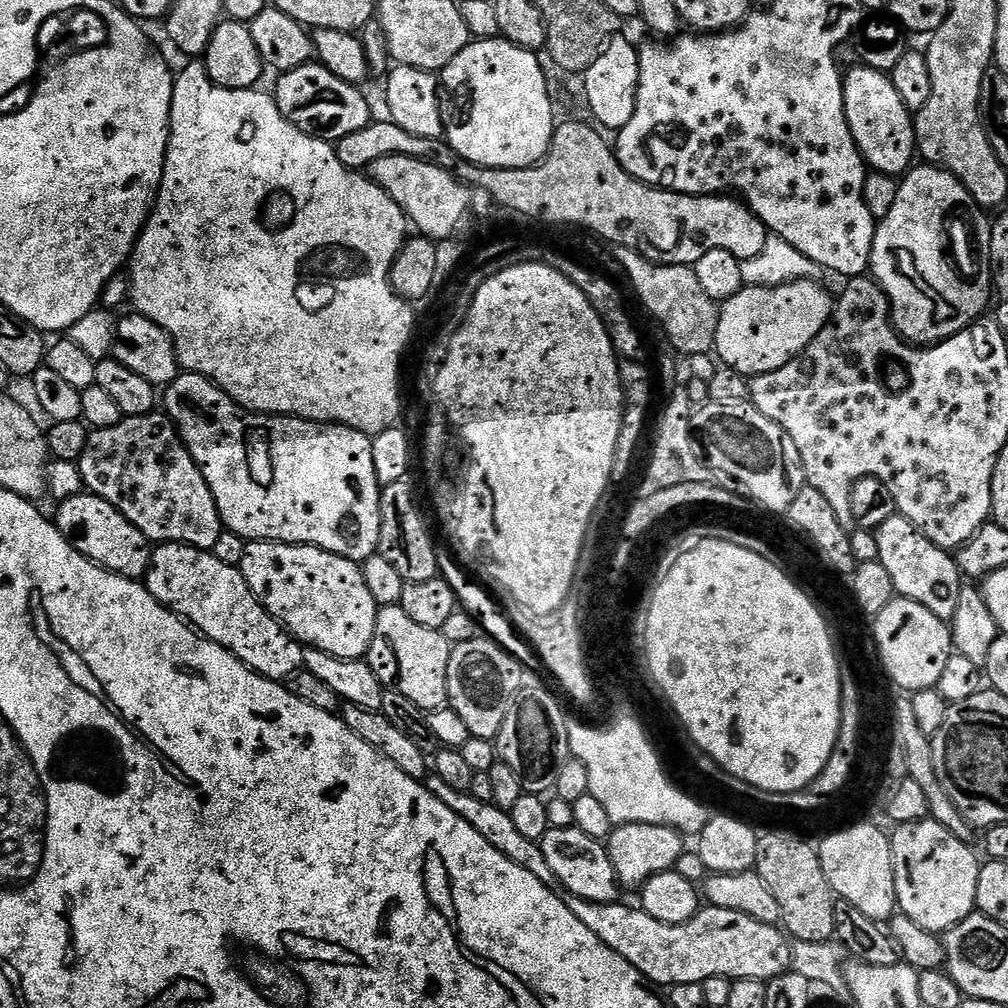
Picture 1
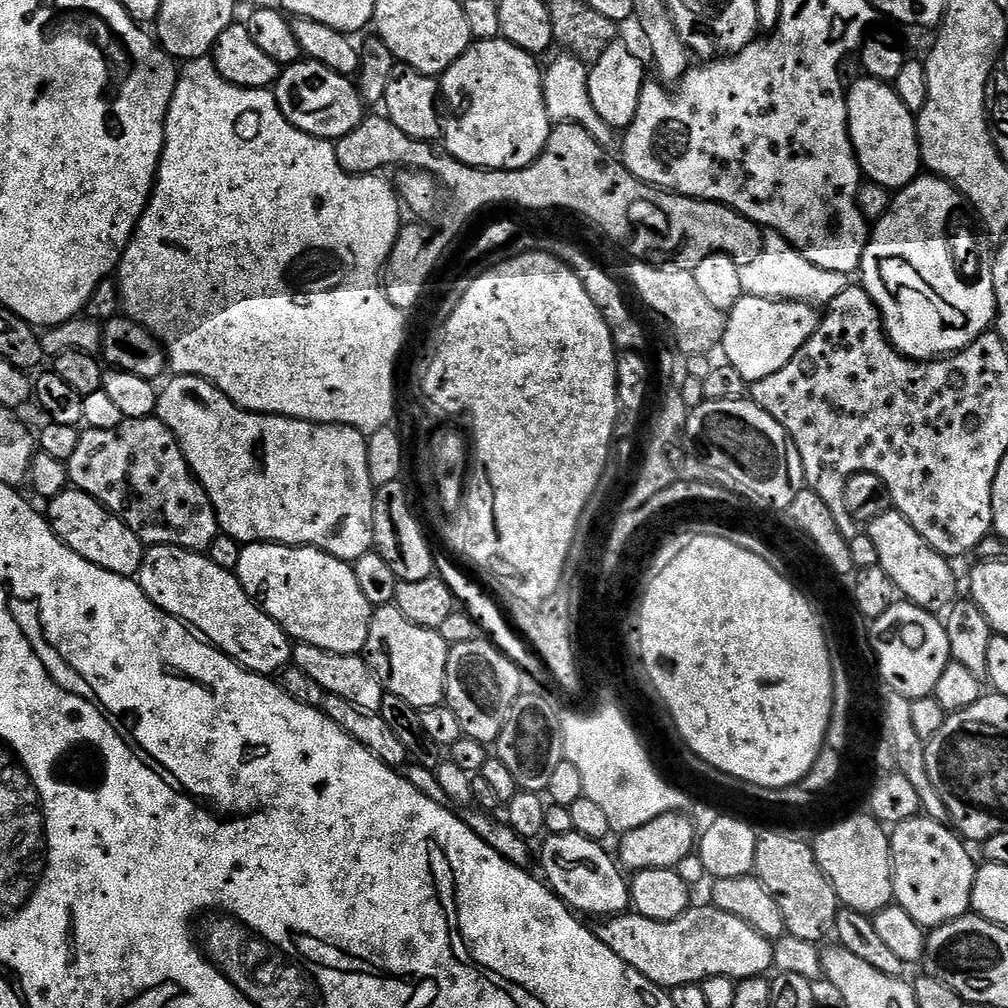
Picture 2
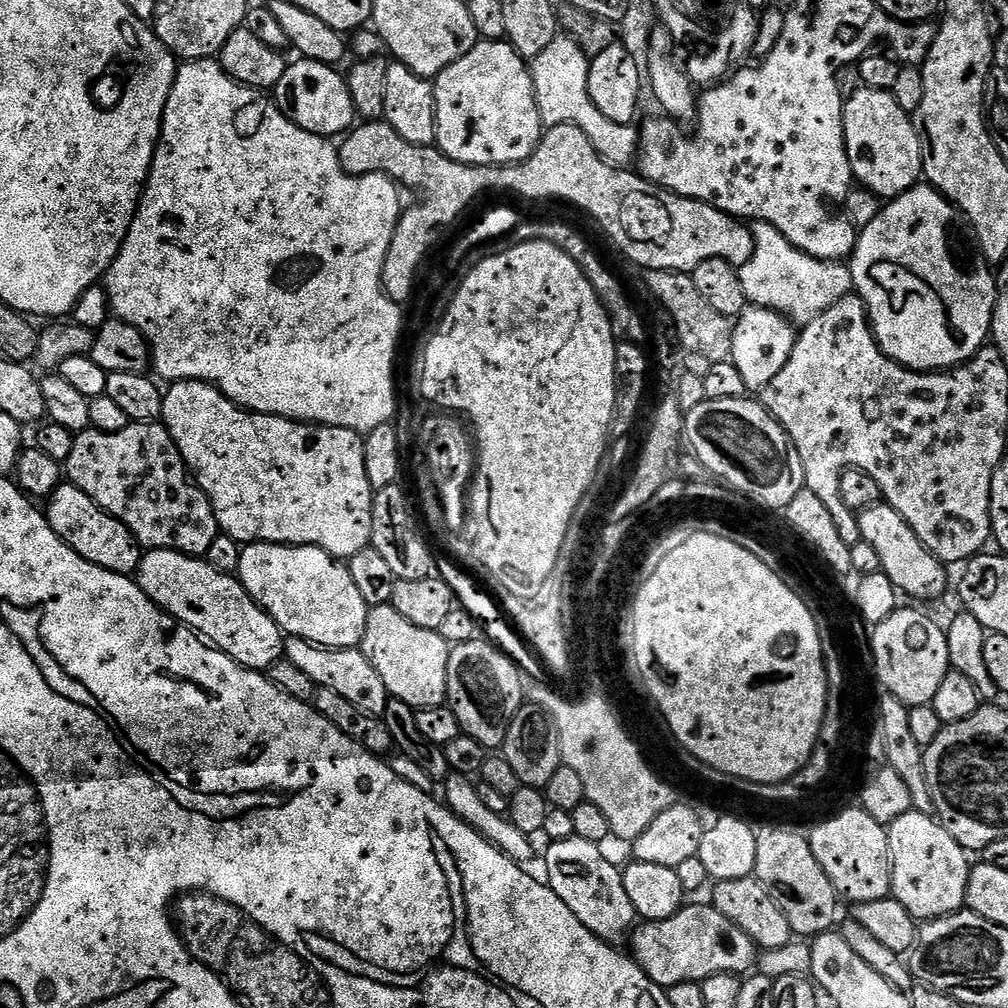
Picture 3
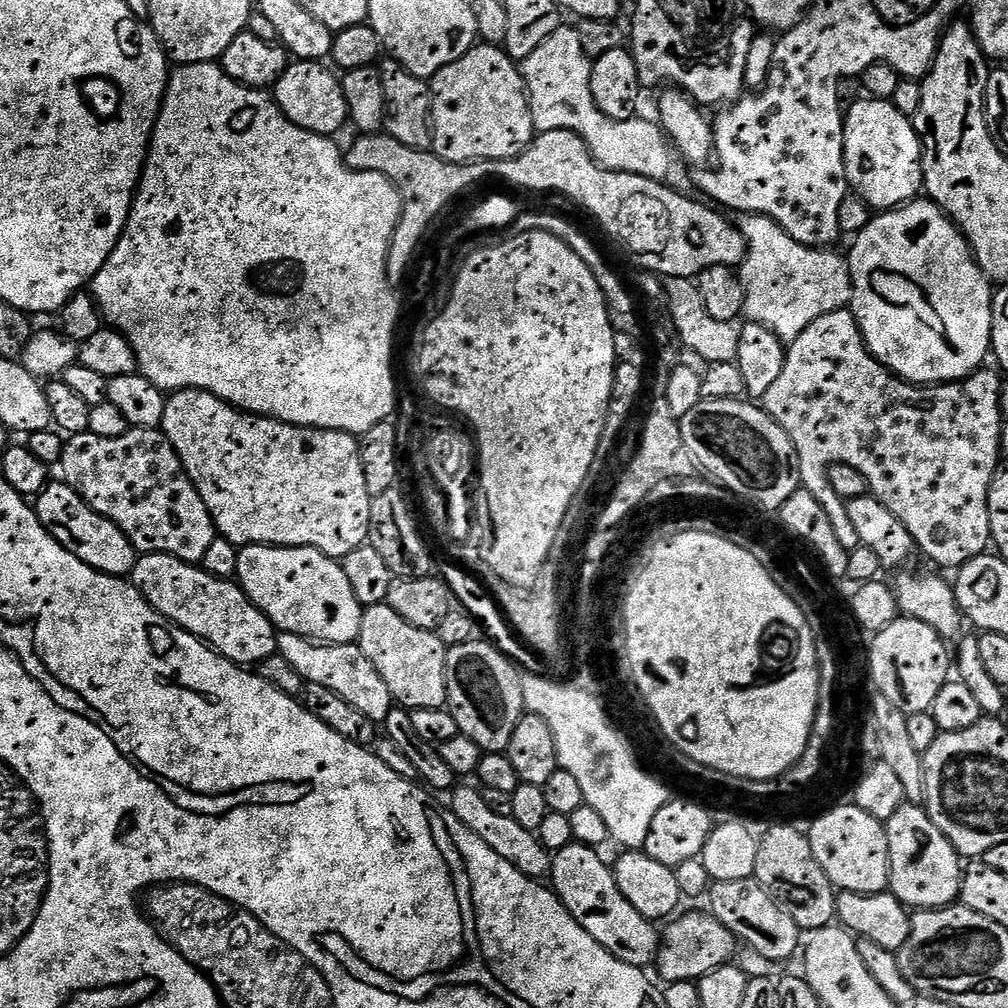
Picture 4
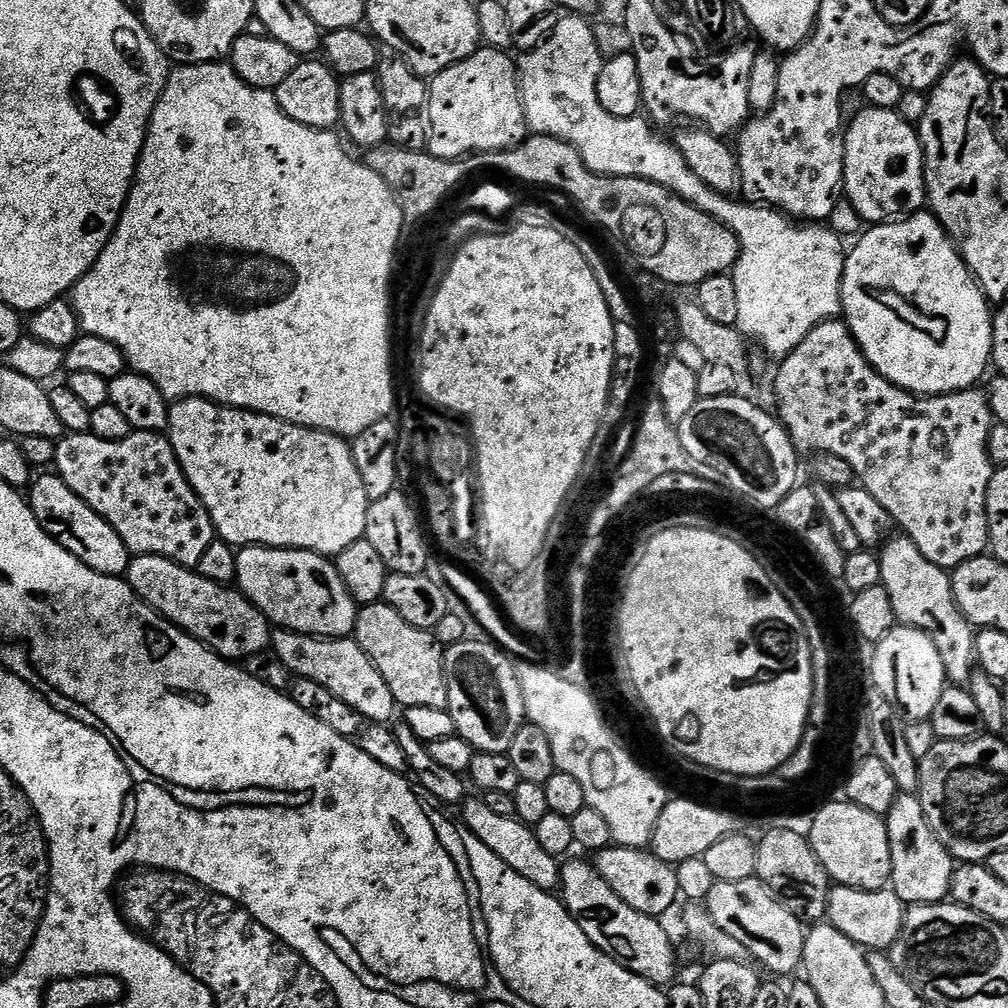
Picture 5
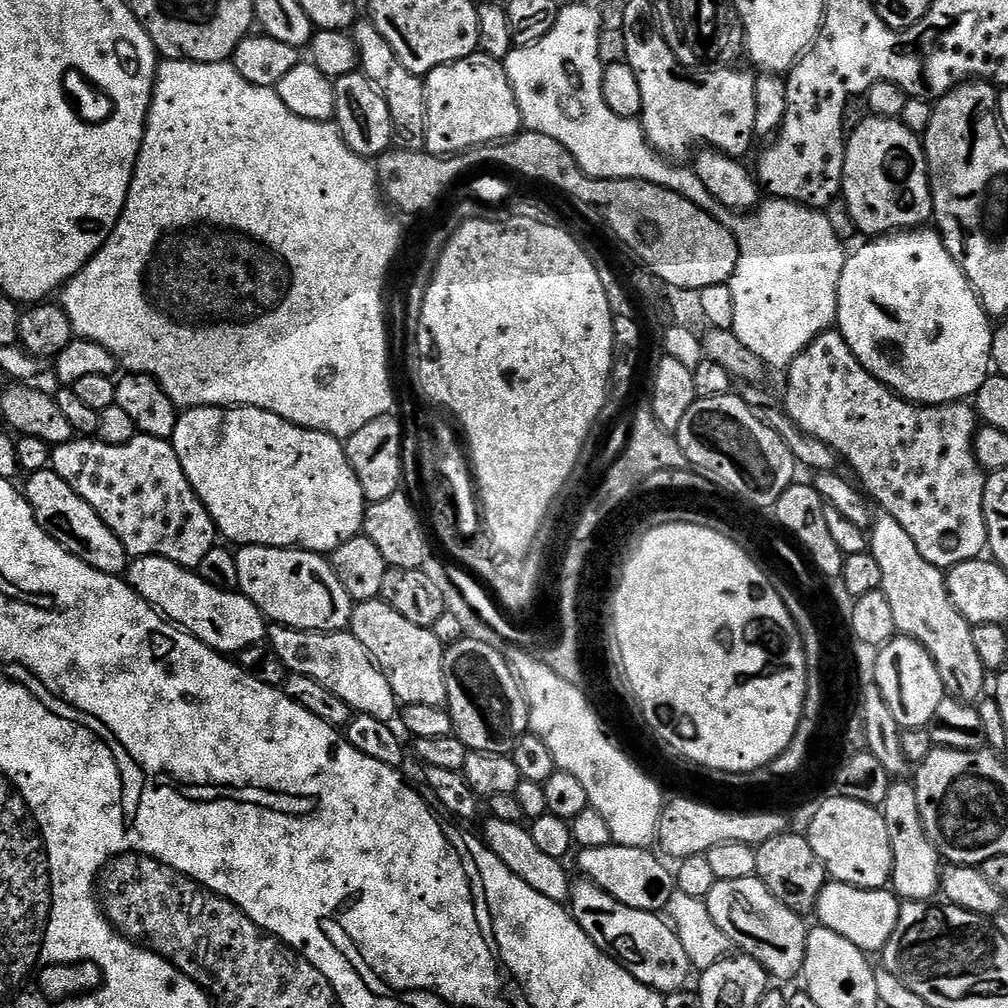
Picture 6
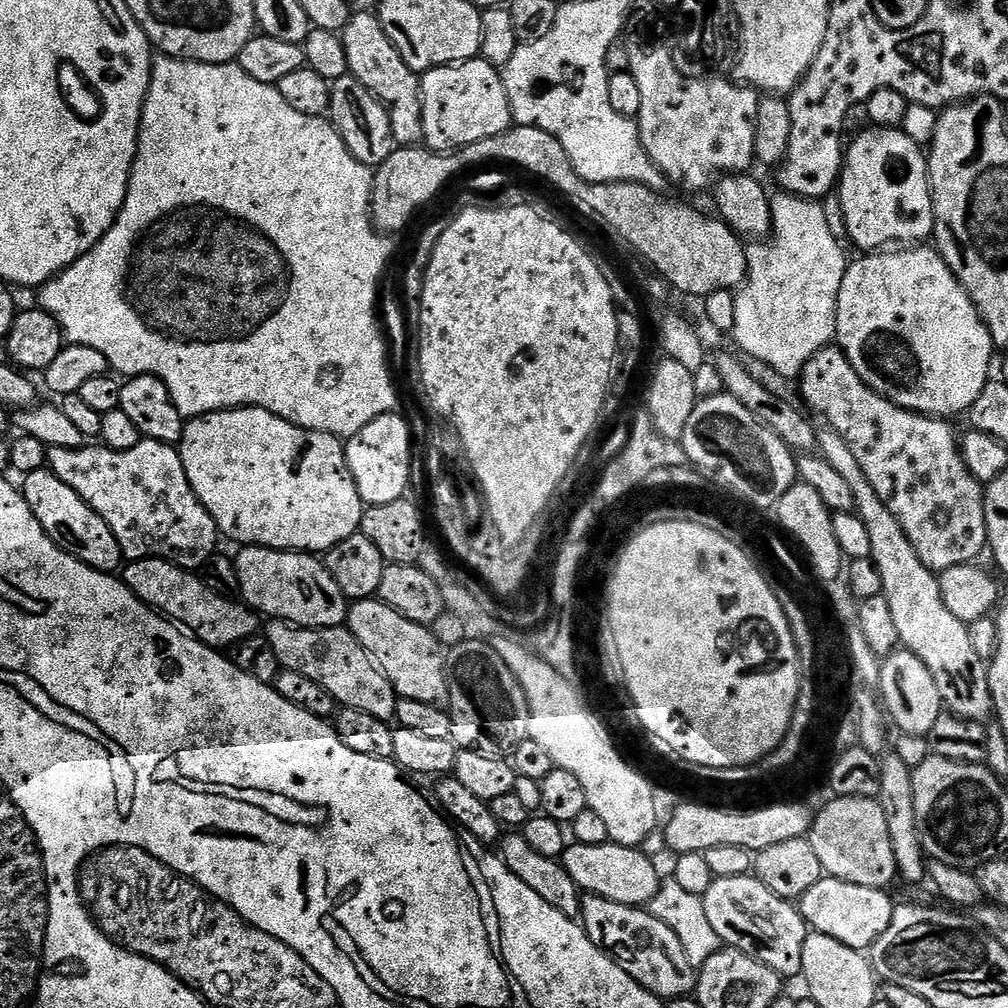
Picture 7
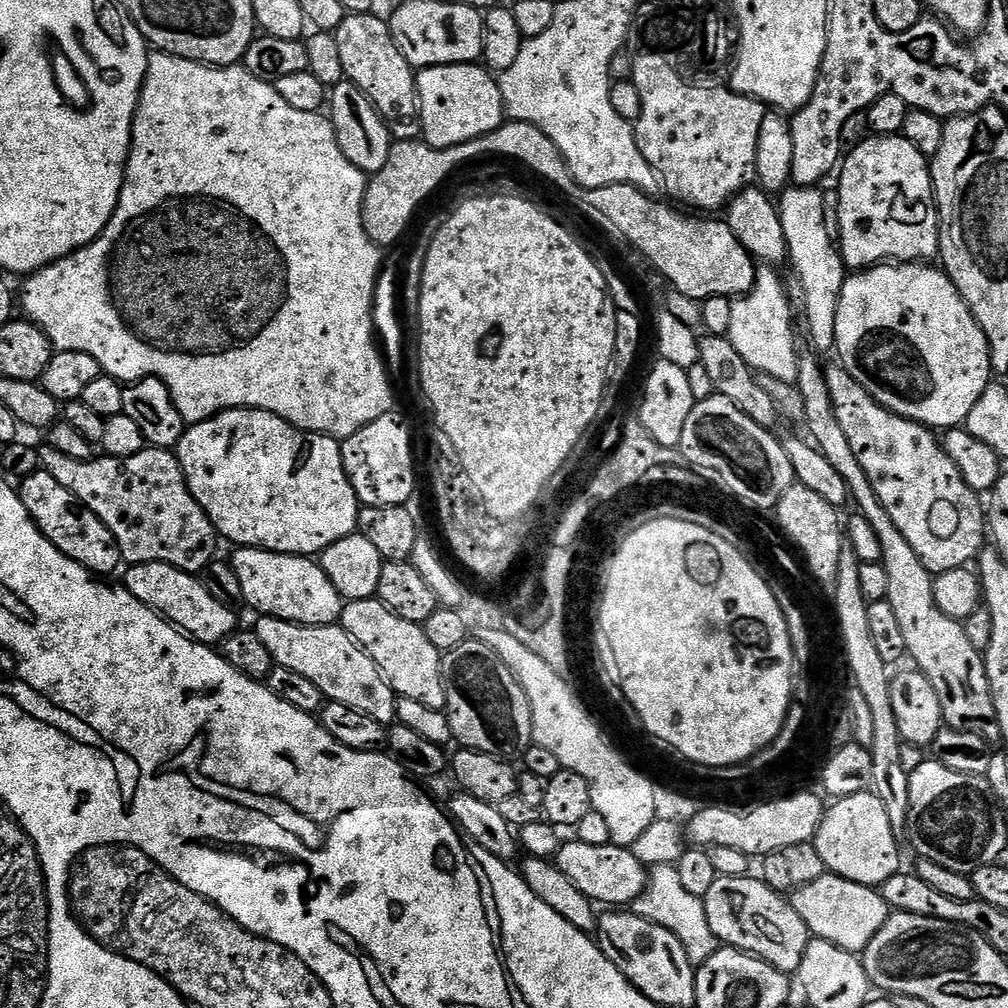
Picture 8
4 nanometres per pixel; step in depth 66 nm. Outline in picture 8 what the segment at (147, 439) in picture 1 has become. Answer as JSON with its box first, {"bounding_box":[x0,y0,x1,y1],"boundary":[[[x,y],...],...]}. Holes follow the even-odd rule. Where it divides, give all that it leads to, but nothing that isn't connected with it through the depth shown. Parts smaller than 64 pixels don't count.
{"bounding_box":[38,446,218,574],"boundary":[[[50,446],[38,450],[41,467],[48,472],[70,494],[80,499],[98,519],[114,534],[114,542],[118,542],[121,561],[125,565],[145,564],[146,562],[162,562],[174,566],[183,572],[199,574],[217,555],[216,540],[218,533],[210,518],[198,506],[198,502],[190,494],[188,483],[184,480],[184,471],[175,451],[167,448],[145,446],[138,454],[130,458],[114,458],[112,456],[94,456],[91,460],[74,460],[67,458]]]}

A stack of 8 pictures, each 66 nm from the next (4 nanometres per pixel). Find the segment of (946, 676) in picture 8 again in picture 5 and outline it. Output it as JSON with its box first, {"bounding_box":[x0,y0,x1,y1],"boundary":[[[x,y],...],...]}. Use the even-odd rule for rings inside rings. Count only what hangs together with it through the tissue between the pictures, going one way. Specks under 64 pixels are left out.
{"bounding_box":[878,534,976,686],"boundary":[[[896,534],[892,538],[888,545],[885,543],[879,549],[878,555],[882,562],[880,583],[884,585],[886,594],[890,594],[897,621],[930,634],[934,646],[938,646],[938,654],[942,654],[942,666],[946,666],[949,681],[956,686],[967,685],[974,671],[976,638],[973,625],[969,624],[956,604],[951,575],[930,562],[930,558],[926,558],[926,554],[914,546],[910,537]]]}

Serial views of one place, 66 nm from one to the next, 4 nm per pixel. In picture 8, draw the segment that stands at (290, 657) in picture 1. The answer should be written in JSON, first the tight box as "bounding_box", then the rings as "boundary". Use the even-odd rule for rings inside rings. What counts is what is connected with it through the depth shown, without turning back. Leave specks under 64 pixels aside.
{"bounding_box":[122,562,237,646],"boundary":[[[162,562],[133,564],[127,571],[122,580],[123,587],[134,594],[138,602],[153,608],[169,624],[176,625],[181,632],[191,636],[197,644],[216,646],[230,633],[237,631],[237,613],[211,597],[210,590],[206,590],[206,586],[202,586],[202,582],[193,573],[183,572]]]}

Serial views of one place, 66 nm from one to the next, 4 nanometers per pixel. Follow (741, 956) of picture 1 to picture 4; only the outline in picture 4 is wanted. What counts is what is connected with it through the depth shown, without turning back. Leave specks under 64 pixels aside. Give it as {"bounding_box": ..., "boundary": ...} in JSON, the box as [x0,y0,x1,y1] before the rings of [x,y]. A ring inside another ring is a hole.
{"bounding_box":[654,911,738,982],"boundary":[[[711,911],[688,912],[685,916],[679,916],[671,921],[673,924],[665,932],[663,929],[658,940],[654,968],[660,971],[664,982],[698,982],[706,974],[733,963],[738,951],[736,936],[730,930],[726,930],[726,926],[722,926],[722,922],[718,922],[718,918],[713,916]]]}

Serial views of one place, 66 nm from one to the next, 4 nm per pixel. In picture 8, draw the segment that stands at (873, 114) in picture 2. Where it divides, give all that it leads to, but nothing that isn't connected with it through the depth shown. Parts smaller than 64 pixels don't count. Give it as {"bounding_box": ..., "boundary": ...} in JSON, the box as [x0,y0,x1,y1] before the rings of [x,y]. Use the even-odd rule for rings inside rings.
{"bounding_box":[838,134,940,270],"boundary":[[[897,134],[895,136],[869,135],[868,139],[863,140],[861,144],[855,145],[849,152],[852,153],[850,153],[849,156],[847,153],[846,156],[848,168],[841,167],[838,172],[838,177],[840,176],[840,184],[838,184],[838,191],[840,194],[840,201],[838,202],[840,239],[838,241],[838,247],[840,250],[840,257],[844,260],[845,269],[863,270],[885,262],[935,261],[940,251],[940,229],[936,219],[936,197],[932,194],[932,170],[929,157],[923,156],[918,150],[918,146],[910,146],[910,142],[902,134]]]}

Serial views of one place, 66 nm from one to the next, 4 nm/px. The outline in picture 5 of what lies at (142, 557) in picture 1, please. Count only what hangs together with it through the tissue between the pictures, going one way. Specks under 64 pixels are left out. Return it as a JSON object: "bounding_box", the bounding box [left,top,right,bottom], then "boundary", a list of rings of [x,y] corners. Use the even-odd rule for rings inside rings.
{"bounding_box":[30,474,134,577],"boundary":[[[48,474],[37,475],[30,485],[32,513],[34,518],[38,518],[42,530],[46,530],[46,534],[50,534],[50,538],[58,541],[63,548],[70,550],[74,558],[90,566],[90,570],[123,577],[134,557],[128,551],[126,542],[122,542],[118,530],[114,530],[114,526],[110,526],[110,522],[106,522],[106,518],[98,515],[89,504],[82,502],[82,498],[78,498],[78,494],[66,486],[63,478],[55,474],[44,475]]]}

